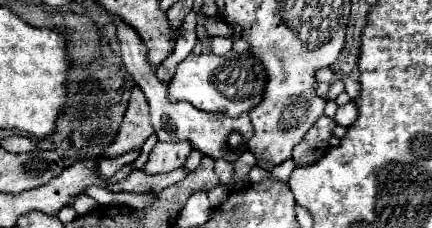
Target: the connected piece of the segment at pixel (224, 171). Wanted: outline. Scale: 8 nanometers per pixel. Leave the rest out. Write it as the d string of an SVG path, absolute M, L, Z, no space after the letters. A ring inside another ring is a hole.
M218 159L216 161L216 165L214 165L214 171L216 171L216 175L220 177L220 181L224 183L224 185L230 185L232 181L234 181L234 163L228 163L228 161L224 161L224 159Z

